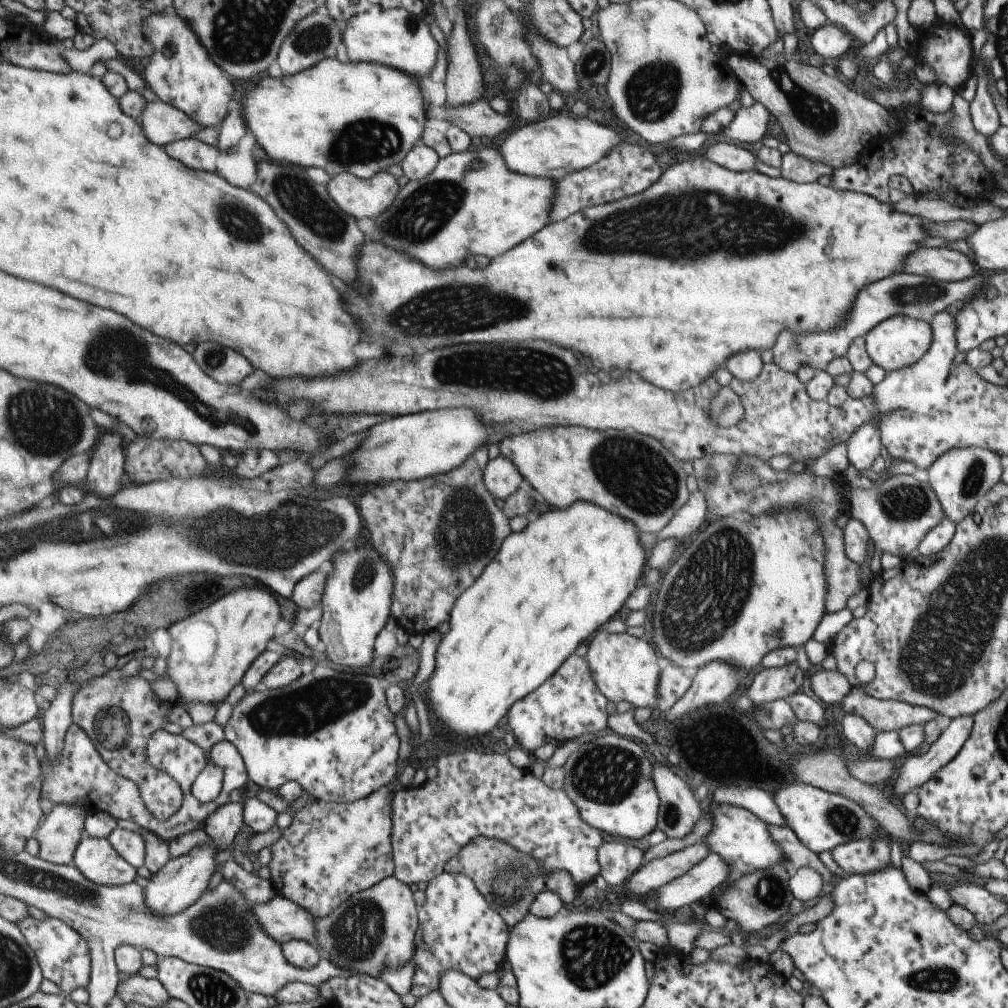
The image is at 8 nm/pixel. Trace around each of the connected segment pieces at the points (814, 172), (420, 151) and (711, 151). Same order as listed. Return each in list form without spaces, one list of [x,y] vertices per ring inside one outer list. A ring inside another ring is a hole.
[[[794,151],[781,156],[781,176],[796,183],[817,183],[823,175],[833,172],[828,162],[810,161],[796,155]]]
[[[417,143],[400,164],[406,178],[412,181],[429,176],[440,161],[440,156],[428,145]]]
[[[716,142],[704,152],[704,157],[714,164],[735,172],[756,171],[757,156],[738,143]]]

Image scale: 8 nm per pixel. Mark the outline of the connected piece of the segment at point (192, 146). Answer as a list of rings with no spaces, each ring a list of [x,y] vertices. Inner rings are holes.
[[[189,137],[169,143],[164,150],[170,158],[182,162],[188,168],[207,172],[216,171],[220,151],[214,146],[208,146],[204,142]]]

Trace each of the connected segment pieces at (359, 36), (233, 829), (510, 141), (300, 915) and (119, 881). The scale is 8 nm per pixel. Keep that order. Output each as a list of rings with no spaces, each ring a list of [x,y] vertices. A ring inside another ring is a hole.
[[[403,7],[379,8],[350,18],[350,21],[344,25],[342,39],[350,62],[366,60],[366,62],[386,64],[388,68],[401,70],[408,77],[417,78],[418,81],[430,77],[441,48],[423,17],[411,14]]]
[[[245,801],[226,804],[207,820],[204,831],[218,851],[223,852],[233,843],[237,833],[244,824]]]
[[[552,112],[546,119],[506,133],[497,150],[512,173],[554,180],[598,163],[621,143],[626,142],[610,126],[592,122],[585,116],[574,118]]]
[[[276,896],[266,903],[255,903],[251,906],[251,912],[254,914],[260,929],[281,946],[293,939],[308,940],[316,945],[315,927],[313,920],[316,918],[302,909],[296,902],[286,900],[285,897]]]
[[[85,831],[80,839],[73,865],[87,880],[118,888],[136,879],[137,870],[118,855],[107,839],[91,838]]]

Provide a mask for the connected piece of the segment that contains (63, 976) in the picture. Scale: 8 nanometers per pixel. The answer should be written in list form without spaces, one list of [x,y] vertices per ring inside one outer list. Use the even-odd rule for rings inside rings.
[[[28,915],[14,924],[35,953],[44,979],[58,985],[62,989],[61,993],[65,995],[79,987],[88,987],[92,971],[90,948],[74,928],[49,915],[40,921]]]

